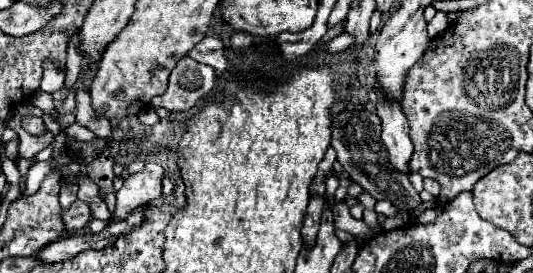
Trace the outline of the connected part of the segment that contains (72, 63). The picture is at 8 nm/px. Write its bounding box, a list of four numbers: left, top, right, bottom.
[64,31,86,88]

